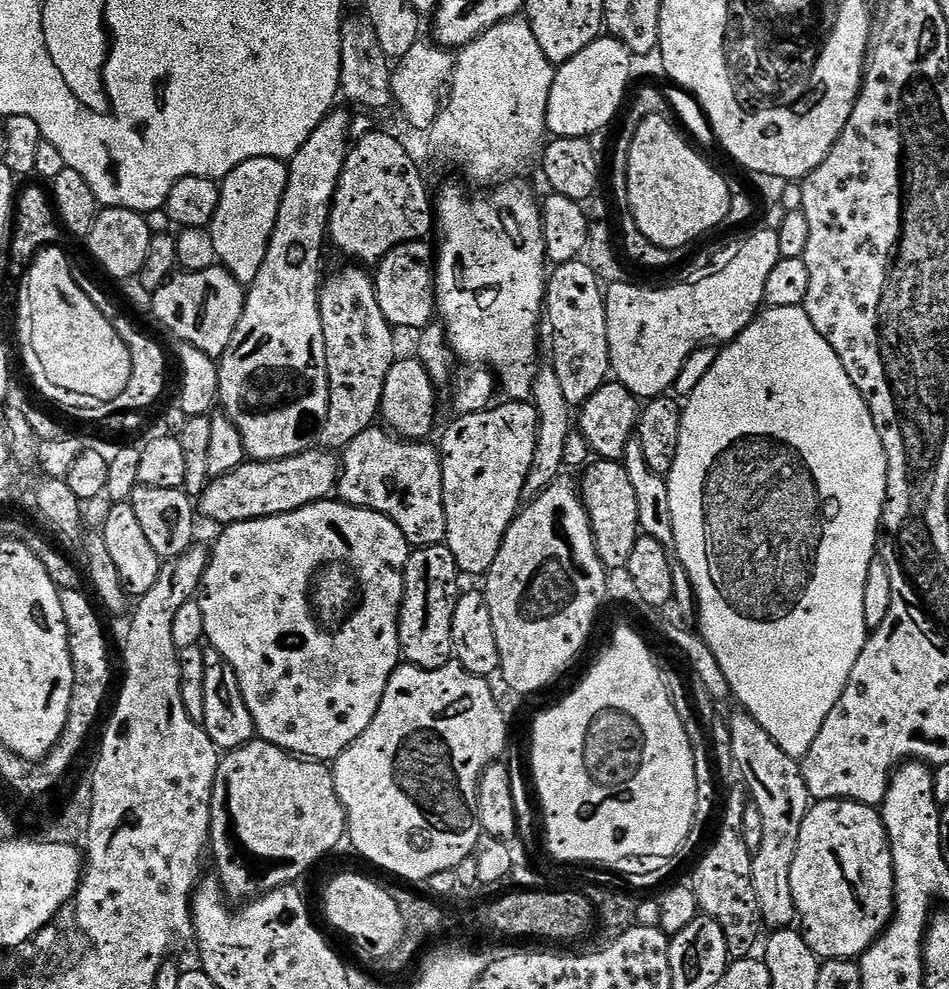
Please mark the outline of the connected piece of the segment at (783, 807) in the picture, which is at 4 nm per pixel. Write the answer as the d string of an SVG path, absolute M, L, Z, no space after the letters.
M736 710L728 720L726 741L735 771L740 771L743 787L750 803L762 818L762 842L752 853L752 881L754 898L758 902L759 919L769 924L769 929L792 928L797 919L794 894L790 890L790 866L798 846L798 834L810 807L804 776L797 757L786 754L758 726L749 712Z

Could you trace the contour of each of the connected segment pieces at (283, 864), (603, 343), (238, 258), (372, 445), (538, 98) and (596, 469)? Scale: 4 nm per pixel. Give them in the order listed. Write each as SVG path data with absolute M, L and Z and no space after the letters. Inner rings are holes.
M259 738L221 755L212 787L210 822L210 856L212 852L216 859L215 875L221 889L239 902L251 902L275 888L295 885L299 876L306 875L346 836L344 807L336 793L331 767L324 762L283 752L278 746Z
M584 259L557 264L547 273L542 313L542 344L548 347L550 367L558 376L569 406L586 403L594 390L609 379L612 363L608 353L605 289Z
M250 158L242 162L220 184L220 201L210 225L217 261L245 286L254 278L266 256L278 206L285 190L288 165L274 158Z
M380 426L362 430L362 434L358 434L358 438L351 440L342 449L342 455L338 460L338 479L334 492L343 503L355 508L374 510L378 514L390 518L390 522L394 522L394 526L398 526L398 530L402 530L406 542L413 549L429 548L435 544L445 543L440 454L433 445L431 448L428 442L402 440Z
M511 18L503 20L502 23L496 24L492 28L487 28L481 36L471 40L469 44L465 44L463 48L455 53L454 63L451 65L450 83L446 88L446 99L443 101L442 107L436 116L436 121L432 124L430 137L432 137L432 148L445 160L448 164L460 164L460 168L472 180L477 180L480 184L488 184L487 186L495 186L501 182L511 181L524 168L524 163L532 156L532 151L541 143L540 135L546 132L546 115L548 111L548 98L552 83L556 77L556 68L548 61L546 56L542 54L542 50L538 46L532 31L528 26L527 19Z
M593 459L583 472L584 477L581 478L580 484L578 483L578 495L581 503L584 504L588 522L592 527L596 553L600 556L605 569L627 569L630 550L634 550L642 532L638 518L638 498L634 495L634 486L630 486L630 478L626 474L623 463L615 460Z

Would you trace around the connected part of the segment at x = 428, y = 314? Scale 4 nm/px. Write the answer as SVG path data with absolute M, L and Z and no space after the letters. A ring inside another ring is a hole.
M420 242L399 244L375 265L376 297L383 316L387 318L393 329L422 330L430 323L433 319L432 307L436 304L435 298L432 297L432 280L434 281L434 276L429 265L428 268L424 265L424 248Z

